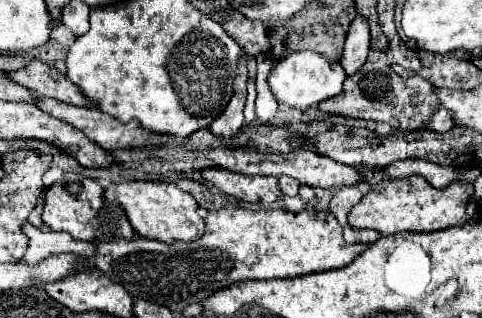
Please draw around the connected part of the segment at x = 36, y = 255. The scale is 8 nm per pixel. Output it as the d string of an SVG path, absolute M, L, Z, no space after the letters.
M30 223L22 225L22 233L30 239L28 251L22 257L22 261L26 265L36 265L52 253L74 253L74 255L80 255L80 257L94 257L96 255L96 245L74 241L66 233L44 231L44 229L38 229Z

